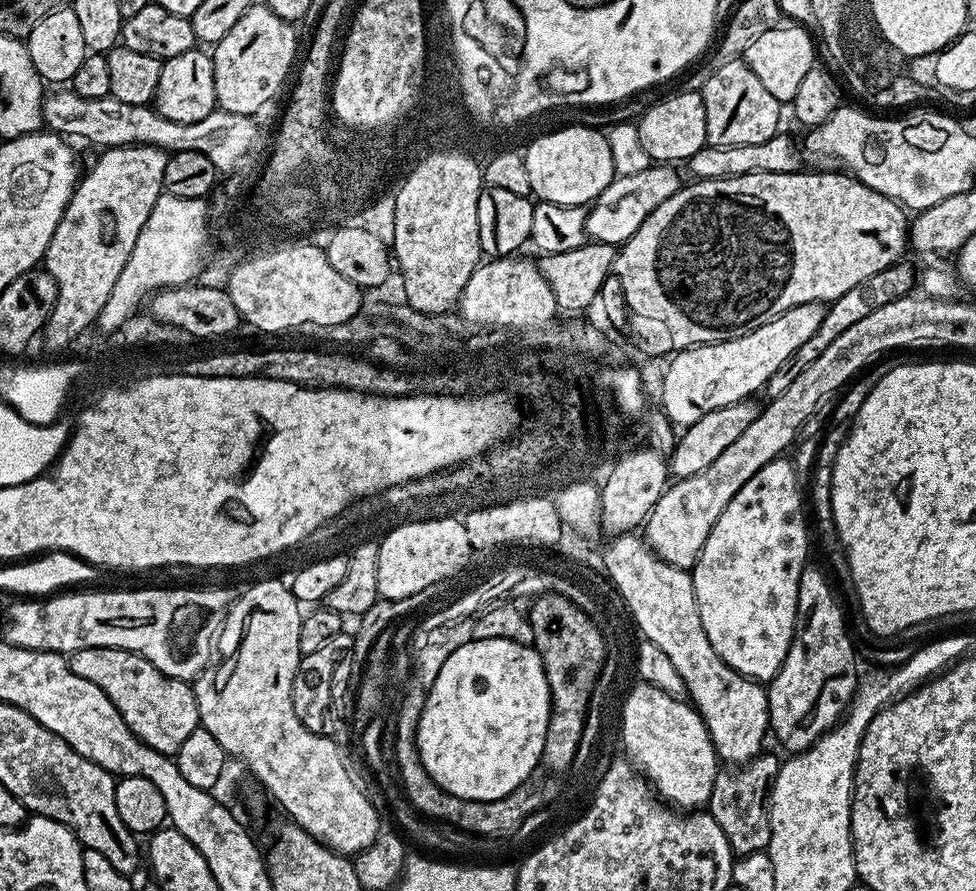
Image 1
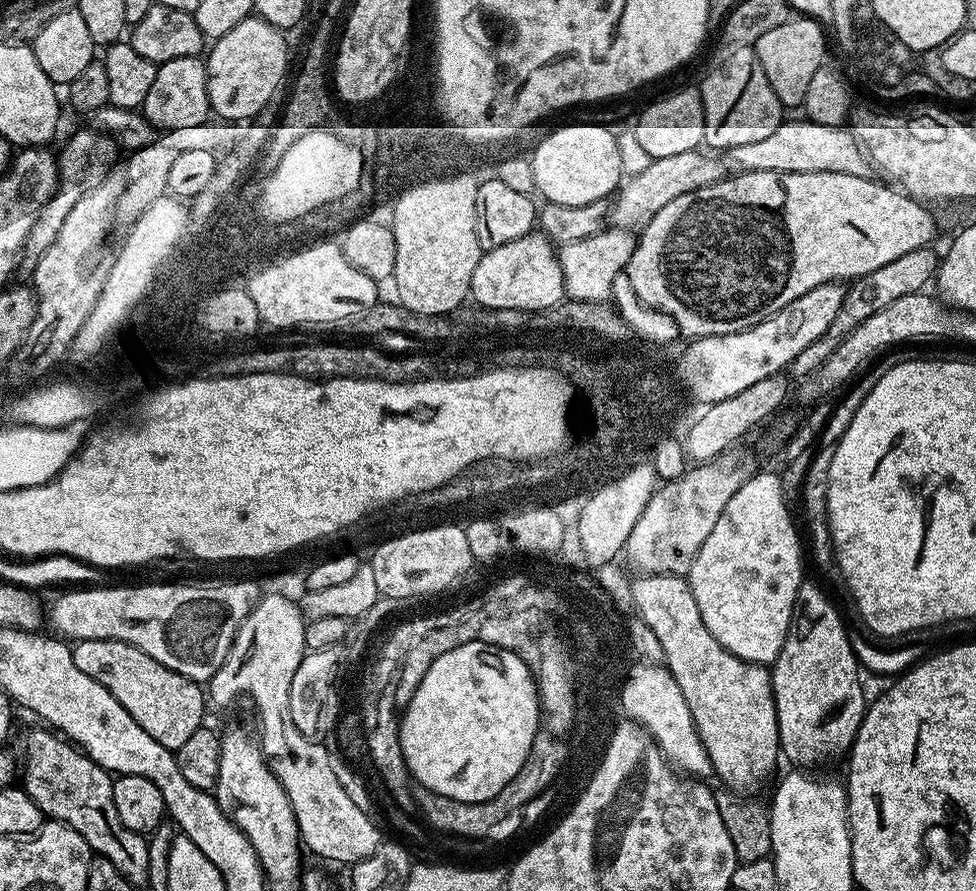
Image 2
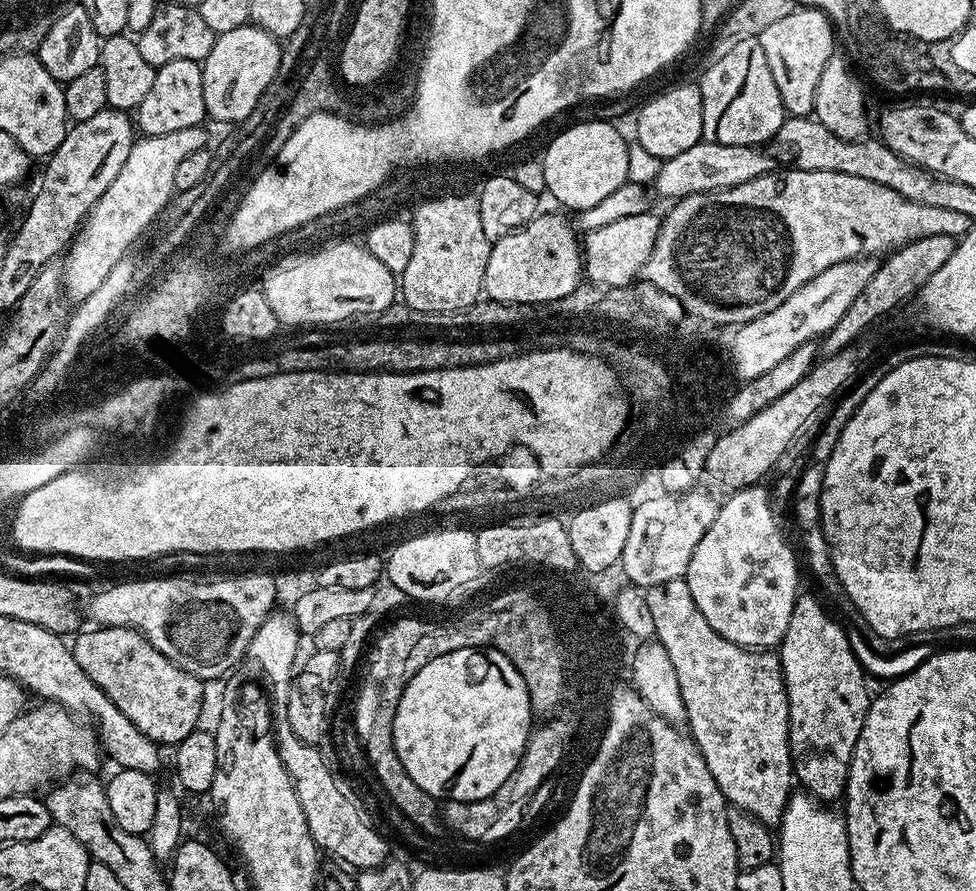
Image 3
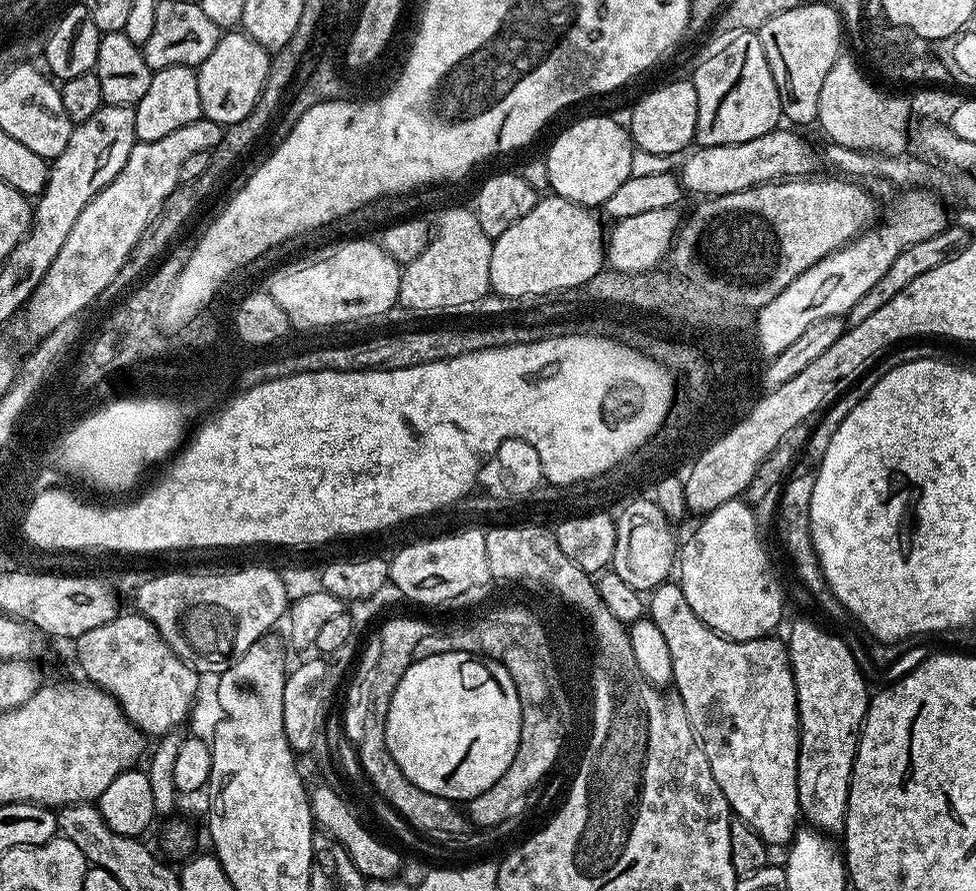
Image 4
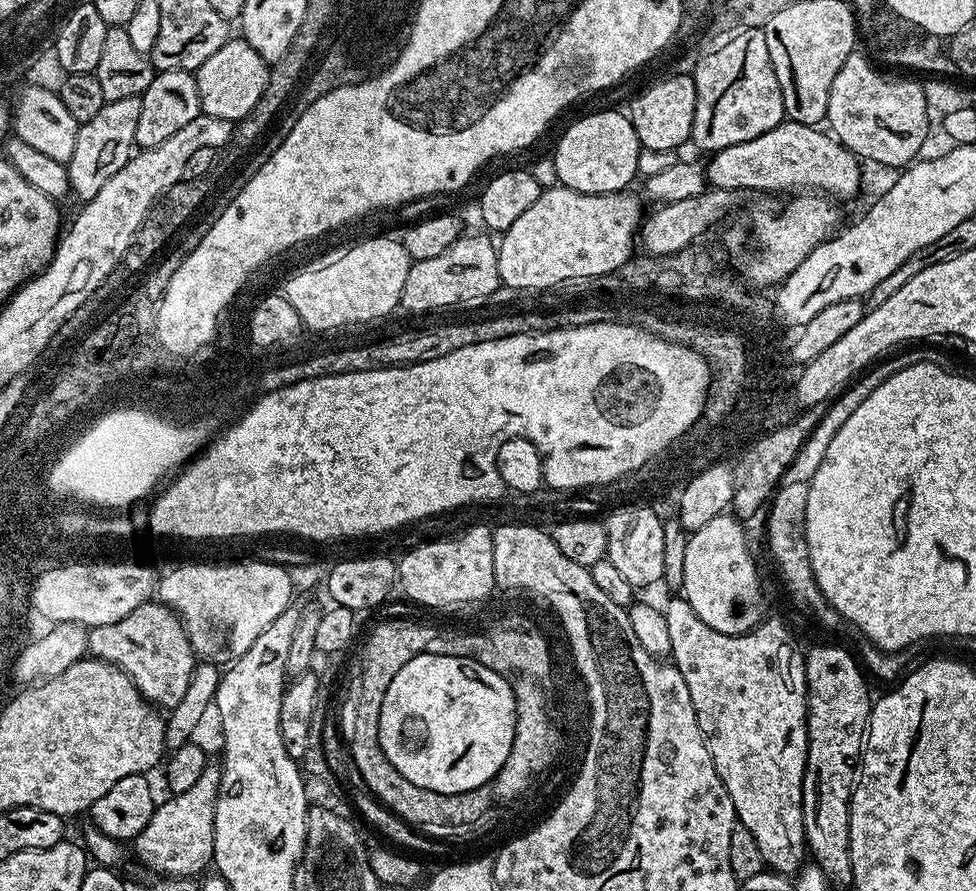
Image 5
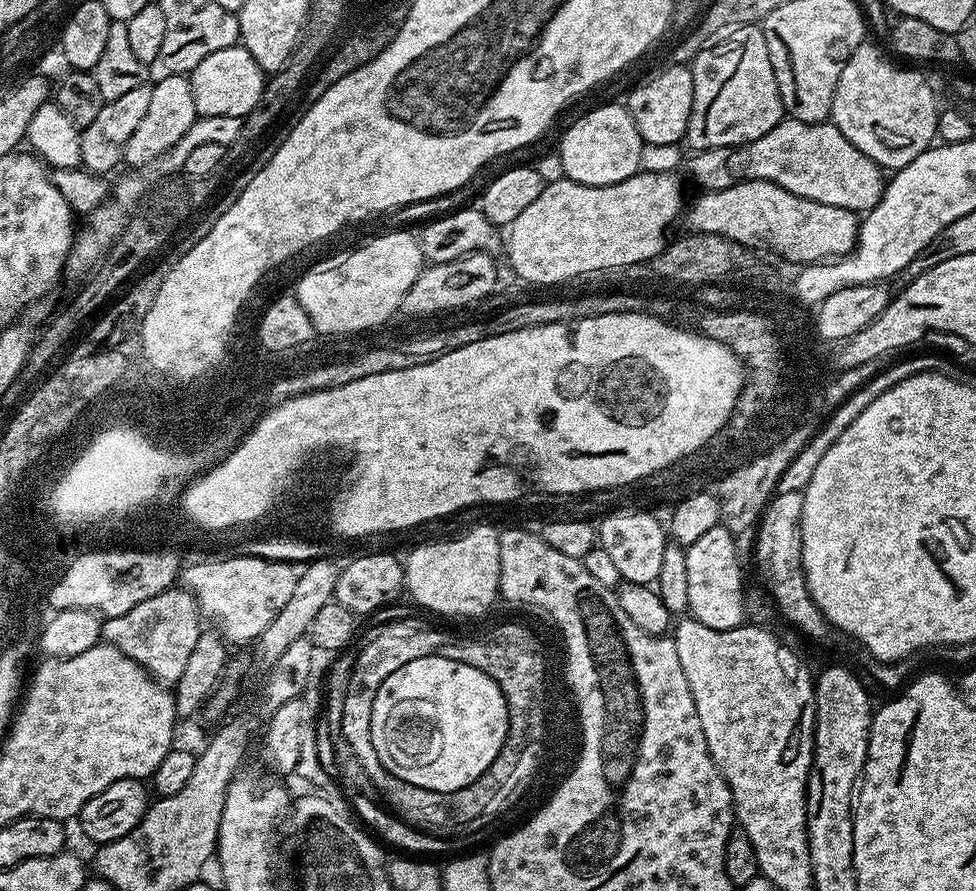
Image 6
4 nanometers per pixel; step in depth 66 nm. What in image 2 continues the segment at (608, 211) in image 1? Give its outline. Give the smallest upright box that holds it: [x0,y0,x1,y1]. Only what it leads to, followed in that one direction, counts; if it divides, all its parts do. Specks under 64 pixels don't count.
[610,150,725,229]

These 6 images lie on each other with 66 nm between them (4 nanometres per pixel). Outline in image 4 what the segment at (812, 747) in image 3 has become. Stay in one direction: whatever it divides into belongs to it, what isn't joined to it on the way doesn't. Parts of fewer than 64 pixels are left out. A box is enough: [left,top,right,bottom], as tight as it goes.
[786,620,870,834]

